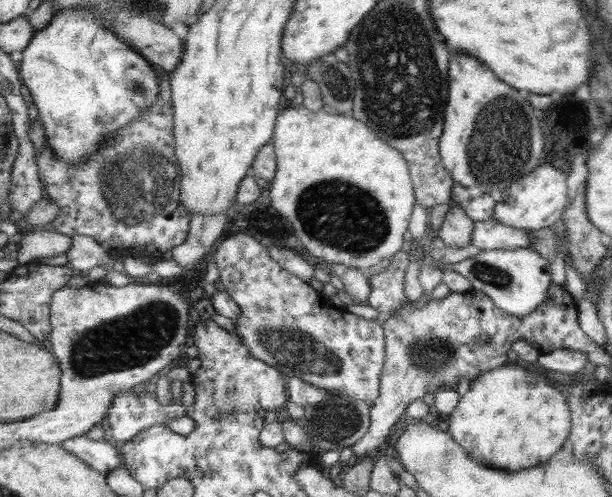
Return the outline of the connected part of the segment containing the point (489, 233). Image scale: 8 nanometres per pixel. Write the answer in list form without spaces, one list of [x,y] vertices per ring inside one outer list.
[[[495,219],[475,222],[471,243],[481,251],[514,248],[531,248],[531,238],[527,230],[507,226]]]

